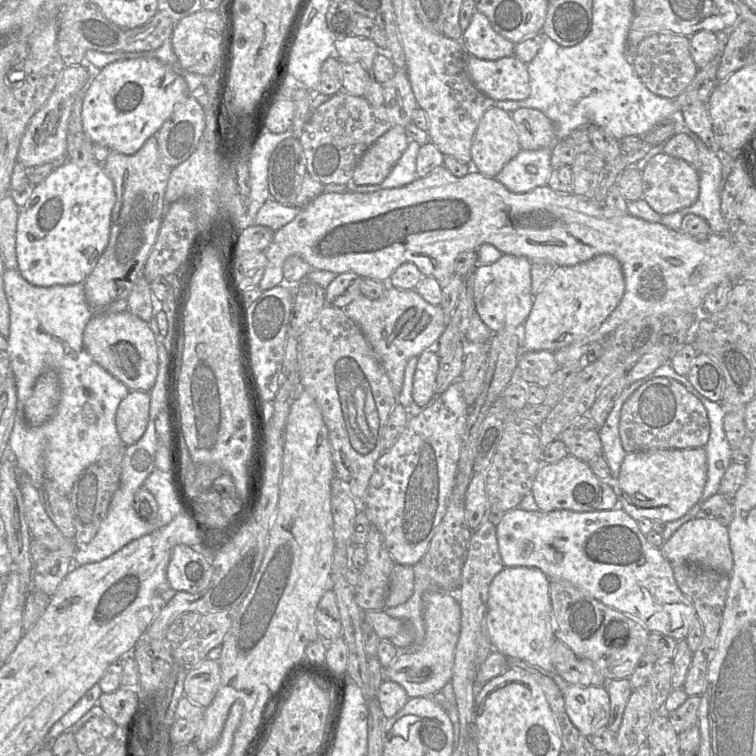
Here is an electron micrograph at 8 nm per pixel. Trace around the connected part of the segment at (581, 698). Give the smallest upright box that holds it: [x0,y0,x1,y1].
[563,684,611,737]

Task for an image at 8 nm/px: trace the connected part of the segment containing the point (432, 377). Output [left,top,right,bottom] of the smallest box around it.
[412,349,440,409]

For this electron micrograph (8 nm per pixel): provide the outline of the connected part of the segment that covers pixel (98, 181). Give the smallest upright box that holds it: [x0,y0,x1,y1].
[16,160,115,287]

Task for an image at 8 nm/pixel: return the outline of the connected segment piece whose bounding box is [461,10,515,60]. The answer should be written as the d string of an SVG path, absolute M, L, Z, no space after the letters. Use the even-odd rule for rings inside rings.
M475 11L461 43L469 56L483 60L497 60L514 54L515 43L494 30L487 17Z

